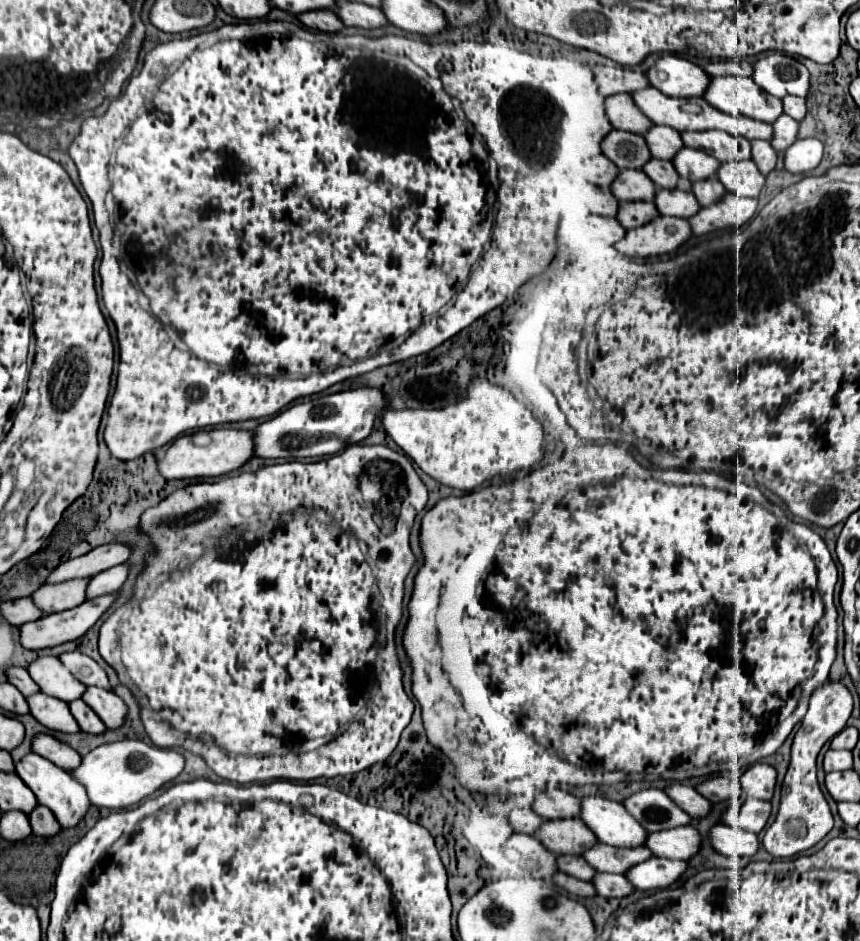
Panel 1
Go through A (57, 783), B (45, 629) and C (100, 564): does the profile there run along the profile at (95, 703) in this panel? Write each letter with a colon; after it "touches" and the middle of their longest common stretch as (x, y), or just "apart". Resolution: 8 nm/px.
A: apart
B: apart
C: apart

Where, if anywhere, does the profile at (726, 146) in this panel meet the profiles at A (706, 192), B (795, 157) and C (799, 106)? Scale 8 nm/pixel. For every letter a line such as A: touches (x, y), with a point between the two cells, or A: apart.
A: apart
B: apart
C: apart

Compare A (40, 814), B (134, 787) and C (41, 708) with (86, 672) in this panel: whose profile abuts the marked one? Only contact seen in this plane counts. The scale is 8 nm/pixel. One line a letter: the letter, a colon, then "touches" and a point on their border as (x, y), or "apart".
A: apart
B: apart
C: apart

